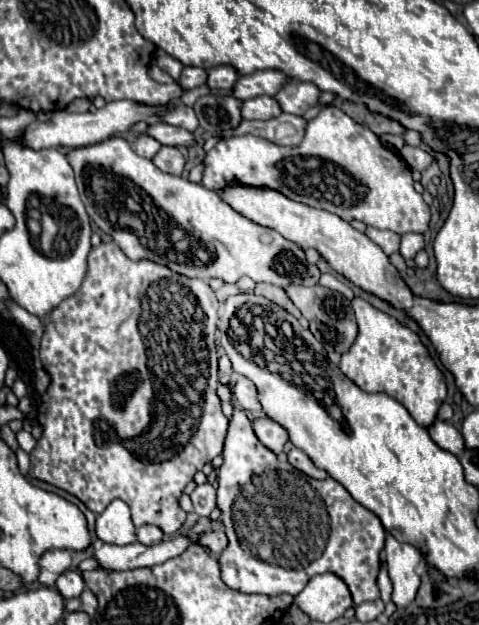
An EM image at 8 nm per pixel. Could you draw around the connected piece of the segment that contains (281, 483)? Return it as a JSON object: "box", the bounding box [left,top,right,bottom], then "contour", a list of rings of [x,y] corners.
{"box":[218,405,386,605],"contour":[[[236,405],[234,415],[230,417],[222,457],[224,463],[218,469],[218,507],[222,509],[220,521],[230,543],[228,549],[220,553],[218,561],[222,567],[222,579],[228,583],[228,587],[244,593],[298,595],[314,575],[334,573],[348,585],[354,605],[380,597],[376,579],[380,571],[380,551],[384,549],[386,529],[372,511],[356,503],[352,495],[332,477],[318,481],[302,471],[296,471],[290,463],[280,463],[276,455],[258,441],[252,421],[246,417],[244,409]]]}

